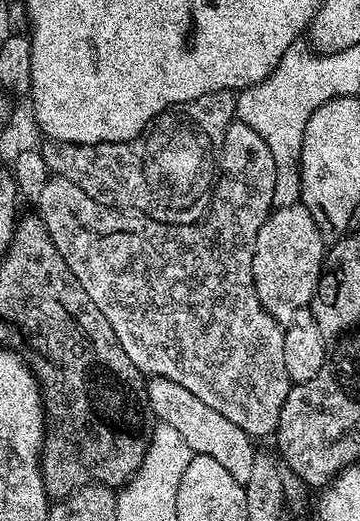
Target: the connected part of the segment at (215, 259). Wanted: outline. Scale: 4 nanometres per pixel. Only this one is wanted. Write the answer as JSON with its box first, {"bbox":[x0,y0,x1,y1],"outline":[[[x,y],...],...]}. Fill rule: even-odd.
{"bbox":[36,119,292,439],"outline":[[[236,119],[230,124],[224,135],[217,168],[216,184],[212,190],[208,212],[200,221],[192,225],[168,225],[156,221],[152,217],[144,217],[101,205],[96,203],[96,199],[84,195],[84,191],[80,191],[80,187],[76,187],[76,183],[68,183],[68,179],[55,176],[51,176],[49,181],[44,183],[44,191],[41,192],[41,196],[36,202],[36,208],[38,208],[36,211],[46,225],[46,230],[56,251],[60,251],[60,255],[64,255],[64,263],[68,263],[68,267],[72,267],[72,275],[76,275],[76,279],[80,279],[80,287],[84,287],[84,291],[88,291],[88,299],[92,299],[92,303],[96,303],[96,307],[100,307],[100,315],[104,315],[104,319],[108,319],[112,331],[116,331],[116,339],[120,343],[120,347],[124,347],[124,353],[128,355],[128,359],[132,359],[135,367],[146,375],[149,374],[150,357],[155,357],[158,361],[174,361],[178,373],[173,374],[173,381],[180,383],[188,391],[192,391],[192,395],[196,395],[204,403],[208,403],[208,407],[212,407],[212,411],[220,411],[220,415],[224,415],[224,419],[236,423],[236,427],[240,427],[240,431],[244,431],[251,439],[259,439],[258,437],[266,437],[269,433],[271,436],[277,430],[280,423],[280,407],[284,407],[284,399],[288,399],[288,391],[292,384],[288,375],[288,367],[284,367],[283,326],[260,303],[252,275],[252,255],[256,247],[256,235],[260,235],[260,227],[264,227],[264,223],[275,208],[276,163],[272,160],[272,151],[268,151],[268,143],[264,143],[264,139],[260,139],[260,135],[256,135],[256,131],[252,131],[252,127],[248,127],[243,121]]]}

